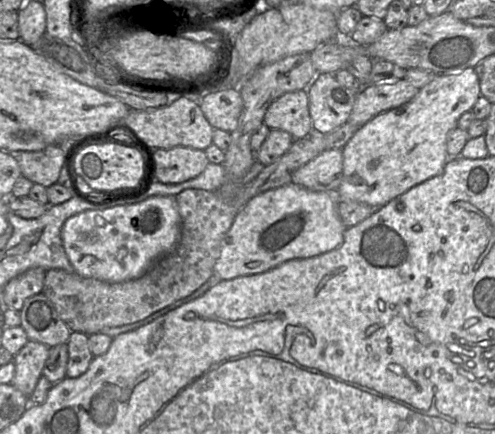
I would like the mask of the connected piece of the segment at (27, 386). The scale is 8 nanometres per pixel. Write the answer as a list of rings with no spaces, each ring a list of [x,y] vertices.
[[[28,341],[14,355],[14,377],[10,384],[22,392],[27,398],[33,393],[42,370],[50,355],[50,347],[37,341]]]

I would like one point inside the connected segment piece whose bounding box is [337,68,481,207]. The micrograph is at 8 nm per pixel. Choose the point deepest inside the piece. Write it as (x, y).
(396, 150)

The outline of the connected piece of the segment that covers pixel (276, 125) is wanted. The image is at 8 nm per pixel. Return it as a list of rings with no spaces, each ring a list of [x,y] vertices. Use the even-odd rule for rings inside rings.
[[[307,90],[286,93],[267,109],[263,123],[270,129],[288,132],[293,139],[302,139],[312,132]]]

